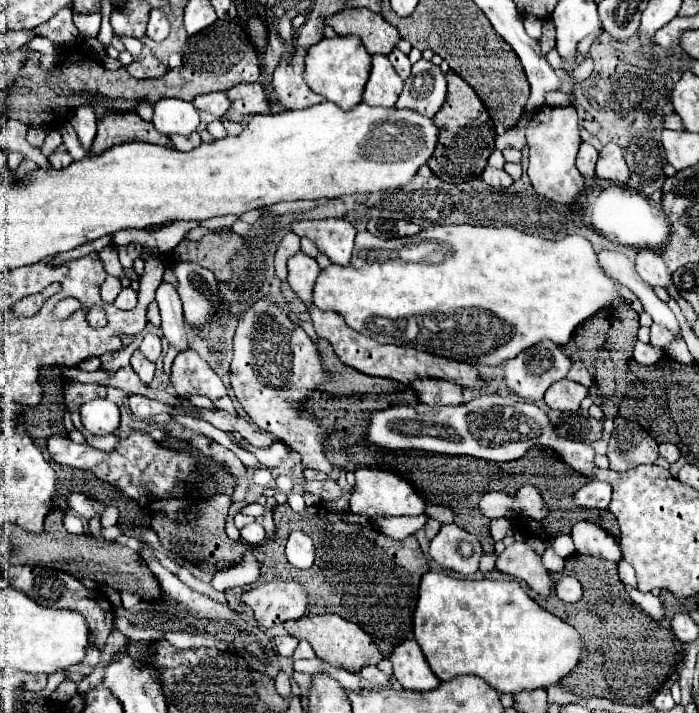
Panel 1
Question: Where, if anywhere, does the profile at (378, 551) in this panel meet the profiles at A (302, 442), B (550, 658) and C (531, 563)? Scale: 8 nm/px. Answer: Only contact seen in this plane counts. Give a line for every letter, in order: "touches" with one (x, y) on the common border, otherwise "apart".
A: apart
B: touches (412, 619)
C: apart

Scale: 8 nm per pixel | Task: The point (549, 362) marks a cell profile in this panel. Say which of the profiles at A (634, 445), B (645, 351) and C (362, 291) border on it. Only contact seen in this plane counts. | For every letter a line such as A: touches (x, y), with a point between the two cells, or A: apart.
A: apart
B: apart
C: touches (531, 346)

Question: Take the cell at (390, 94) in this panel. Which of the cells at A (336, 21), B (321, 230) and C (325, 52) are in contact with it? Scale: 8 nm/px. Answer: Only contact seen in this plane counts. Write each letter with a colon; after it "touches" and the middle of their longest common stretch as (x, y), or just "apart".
A: touches (379, 53)
B: apart
C: touches (367, 78)

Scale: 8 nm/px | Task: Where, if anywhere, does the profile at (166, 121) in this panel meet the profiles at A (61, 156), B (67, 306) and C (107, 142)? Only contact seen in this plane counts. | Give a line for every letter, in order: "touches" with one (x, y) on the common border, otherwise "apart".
A: apart
B: apart
C: touches (159, 131)

